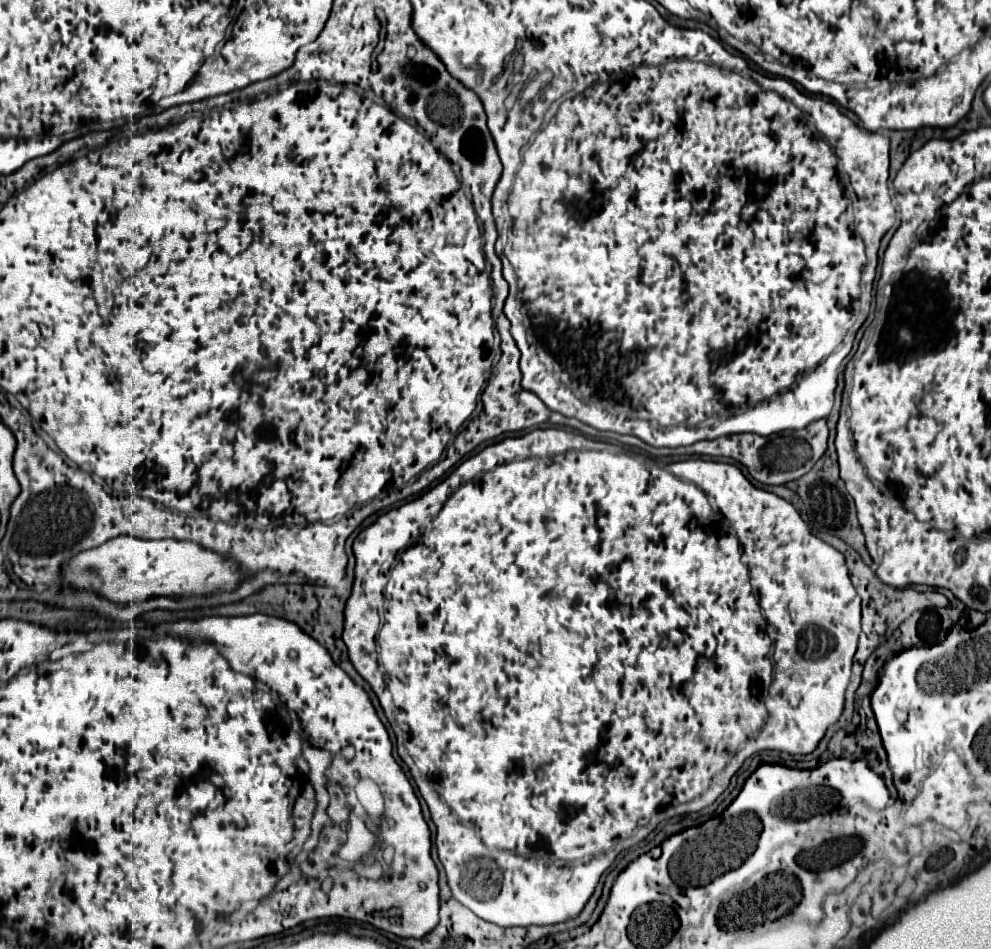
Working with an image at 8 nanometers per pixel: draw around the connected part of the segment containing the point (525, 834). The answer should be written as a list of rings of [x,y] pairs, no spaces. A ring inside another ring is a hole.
[[[554,427],[535,429],[524,434],[524,436],[520,436],[520,438],[506,438],[502,442],[486,446],[484,450],[480,450],[478,454],[468,458],[466,462],[462,462],[446,480],[442,480],[438,486],[434,486],[432,490],[428,490],[420,498],[406,502],[404,506],[382,514],[372,526],[368,526],[366,530],[362,530],[358,534],[352,550],[354,550],[354,556],[356,556],[356,580],[354,580],[352,596],[350,596],[350,600],[346,604],[346,612],[344,612],[344,616],[346,616],[344,642],[348,646],[350,660],[352,660],[358,674],[370,684],[370,688],[378,696],[386,718],[391,727],[394,726],[392,729],[393,731],[396,730],[394,734],[398,736],[396,738],[397,751],[398,746],[404,746],[404,750],[412,756],[418,770],[424,776],[428,776],[432,790],[436,790],[436,798],[430,796],[430,800],[426,800],[426,804],[432,810],[430,812],[432,822],[436,824],[436,830],[438,830],[438,834],[436,834],[438,858],[440,858],[440,862],[446,870],[448,886],[450,886],[454,898],[458,902],[462,902],[466,908],[470,908],[474,914],[478,914],[478,918],[492,922],[496,926],[558,924],[558,922],[576,918],[582,912],[582,908],[586,906],[586,902],[590,900],[590,896],[594,894],[600,876],[612,866],[620,852],[645,840],[662,820],[681,814],[687,815],[689,812],[698,812],[714,803],[729,786],[732,776],[736,774],[738,768],[742,766],[742,762],[748,756],[752,756],[760,750],[780,750],[780,752],[788,752],[788,754],[810,754],[818,746],[822,736],[826,734],[828,726],[838,722],[842,708],[844,708],[844,692],[846,692],[846,686],[850,682],[852,658],[854,658],[858,634],[860,634],[860,596],[856,594],[856,590],[850,582],[846,560],[836,548],[828,546],[826,542],[822,542],[820,538],[810,534],[808,526],[804,524],[804,520],[800,518],[800,514],[796,512],[796,508],[790,502],[786,502],[784,498],[780,498],[772,492],[766,492],[766,490],[752,486],[744,478],[740,468],[736,468],[734,464],[693,459],[665,463],[644,458],[631,450],[619,448],[618,445],[612,447],[610,443],[586,438],[574,430]],[[826,612],[836,614],[836,618],[828,618]],[[770,644],[772,644],[772,662],[776,662],[776,670],[772,670],[772,676],[770,676],[770,662],[768,662]],[[768,680],[772,682],[770,694],[768,694]]]

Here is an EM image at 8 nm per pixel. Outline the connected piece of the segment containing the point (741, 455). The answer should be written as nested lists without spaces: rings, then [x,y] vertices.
[[[822,418],[822,420],[808,424],[804,430],[786,430],[786,432],[780,432],[768,438],[756,436],[756,434],[738,434],[736,438],[736,434],[732,434],[732,436],[716,438],[712,442],[696,442],[692,446],[678,448],[676,452],[670,452],[670,454],[680,454],[682,450],[686,450],[686,454],[732,458],[744,464],[754,480],[774,486],[774,484],[792,482],[808,474],[808,470],[812,470],[812,466],[824,456],[826,448],[828,448],[828,426],[826,426],[826,420]]]

